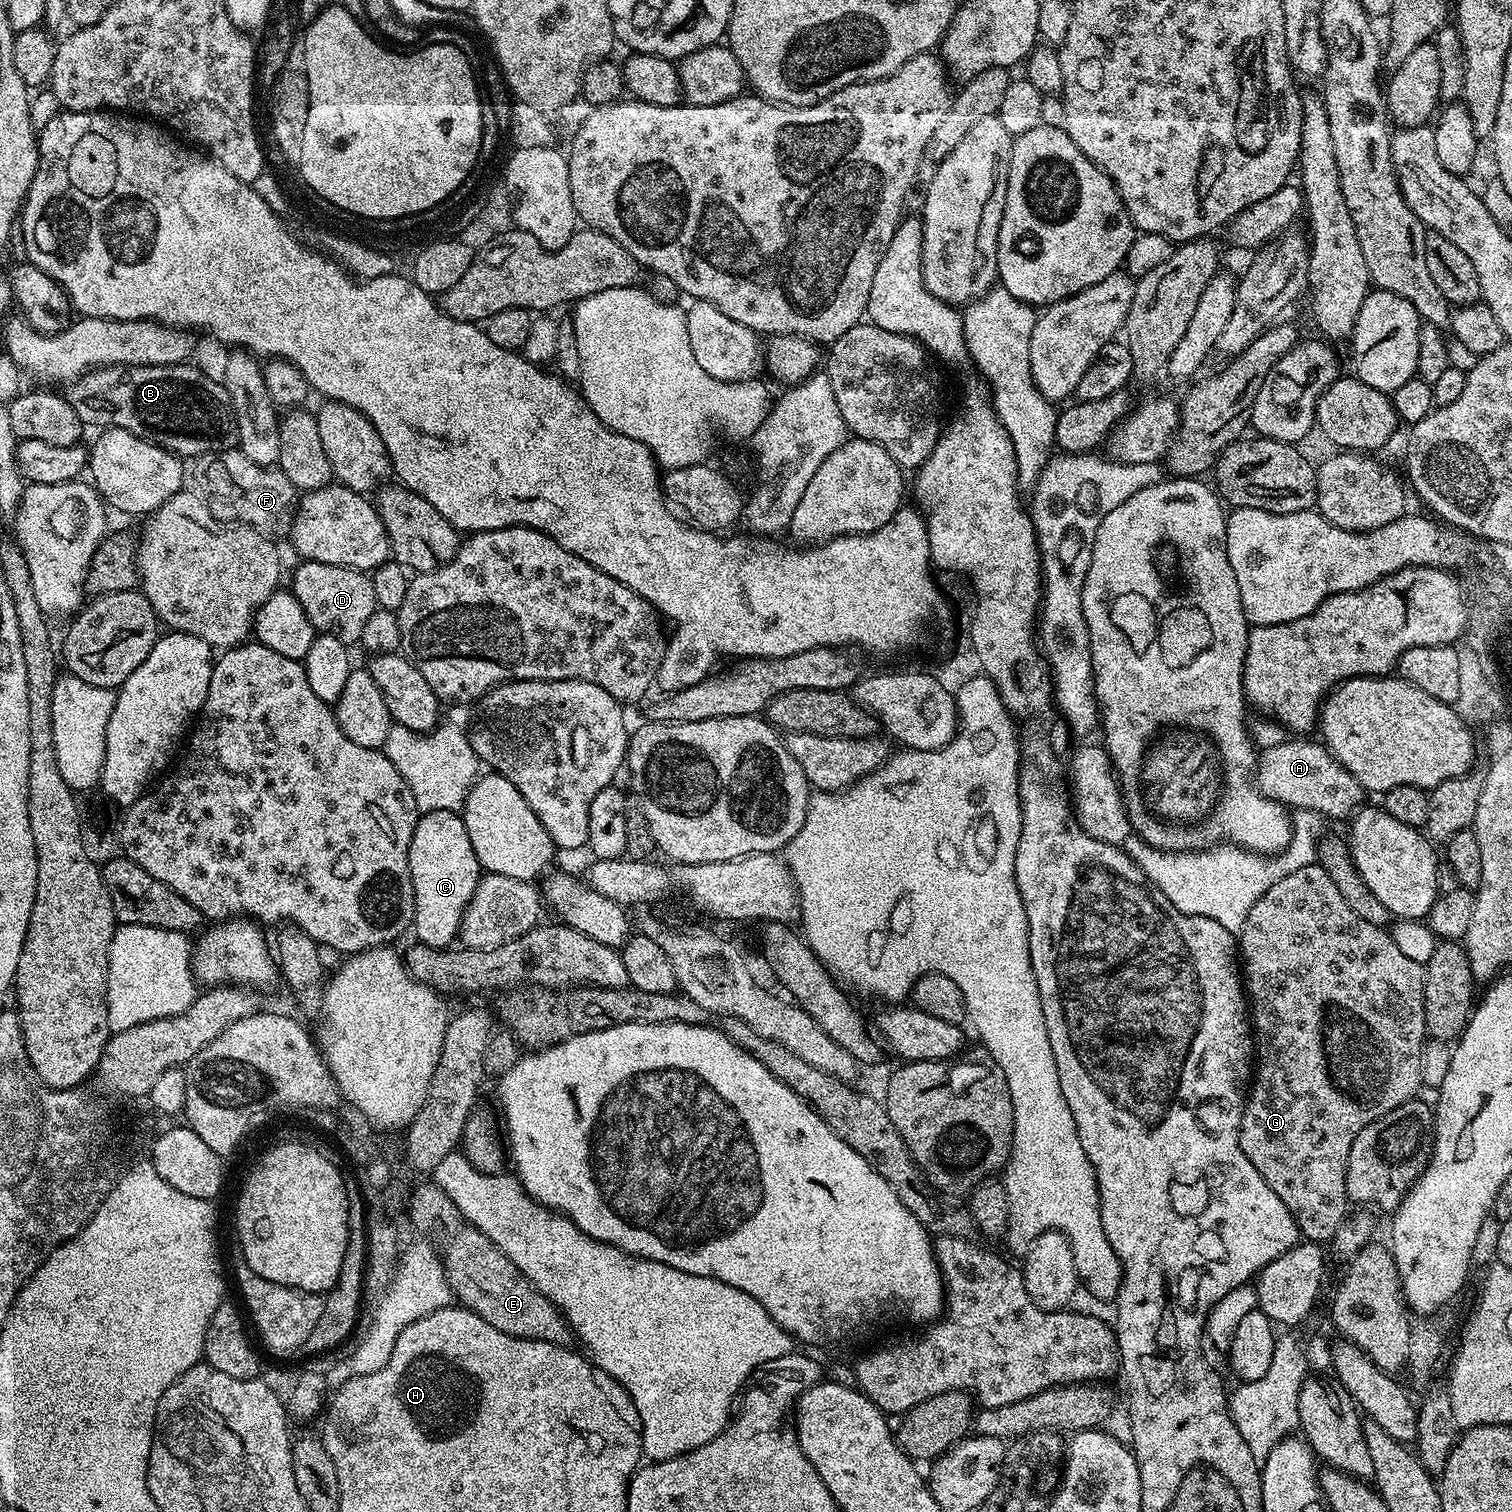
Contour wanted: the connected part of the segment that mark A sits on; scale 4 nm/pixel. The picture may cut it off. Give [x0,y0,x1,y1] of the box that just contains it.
[1254,738,1366,821]

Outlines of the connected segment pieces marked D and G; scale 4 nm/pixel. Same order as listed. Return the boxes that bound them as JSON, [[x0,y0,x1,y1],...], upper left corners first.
[[290,560,377,646],[1238,864,1426,1242]]

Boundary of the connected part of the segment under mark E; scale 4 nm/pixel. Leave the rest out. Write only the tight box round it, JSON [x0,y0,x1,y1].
[408,1182,574,1345]

